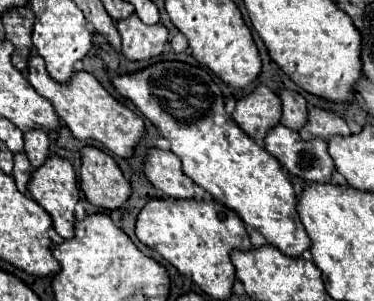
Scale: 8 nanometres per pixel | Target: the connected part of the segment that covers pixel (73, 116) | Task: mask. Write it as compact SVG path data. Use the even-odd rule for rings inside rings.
M31 53L27 61L27 81L41 97L45 97L53 105L57 117L69 127L73 137L95 139L119 157L133 155L133 147L145 131L143 119L127 109L123 103L119 103L113 95L109 95L91 73L75 71L75 75L67 83L55 83L45 71L43 59L37 53Z

